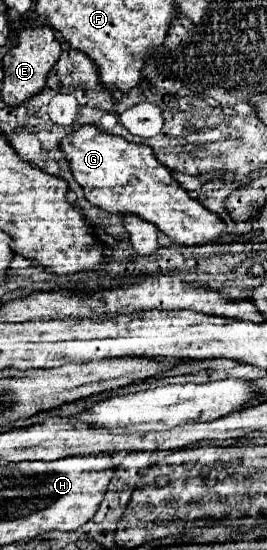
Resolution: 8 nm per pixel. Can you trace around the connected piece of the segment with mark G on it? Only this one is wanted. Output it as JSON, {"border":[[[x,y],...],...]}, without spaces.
{"border":[[[84,125],[78,131],[66,135],[60,141],[60,147],[66,155],[66,159],[70,161],[70,169],[74,173],[74,179],[80,183],[80,187],[86,193],[86,199],[108,211],[108,213],[120,213],[120,215],[136,215],[140,219],[146,219],[150,223],[154,223],[162,233],[166,233],[174,243],[178,245],[204,245],[204,243],[214,243],[222,237],[226,223],[212,211],[208,211],[198,199],[190,197],[188,191],[170,175],[170,169],[166,165],[162,165],[154,151],[148,145],[136,145],[136,143],[128,143],[122,137],[110,135],[106,131],[100,131],[94,125]]]}

